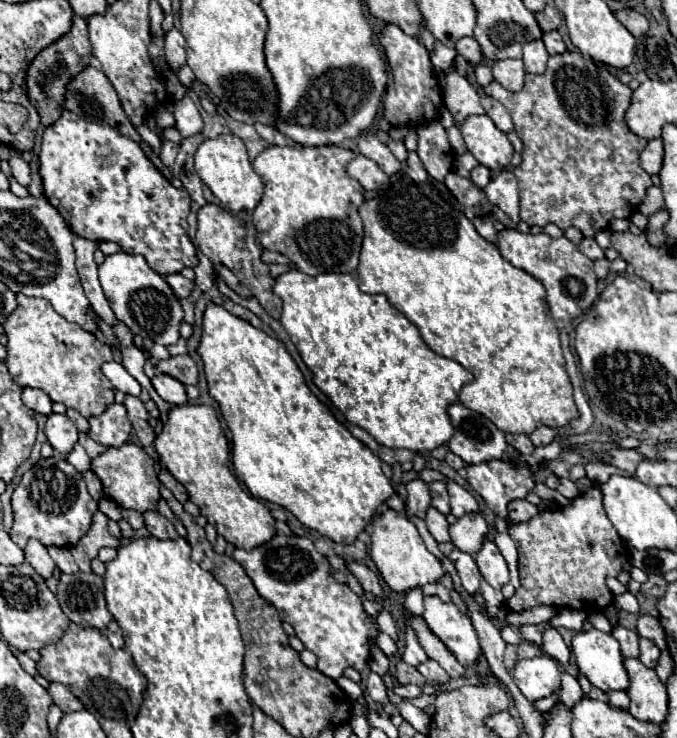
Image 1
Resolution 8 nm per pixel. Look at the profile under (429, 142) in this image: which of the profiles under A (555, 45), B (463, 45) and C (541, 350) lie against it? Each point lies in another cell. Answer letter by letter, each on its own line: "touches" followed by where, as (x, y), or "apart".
A: apart
B: apart
C: touches (426, 169)

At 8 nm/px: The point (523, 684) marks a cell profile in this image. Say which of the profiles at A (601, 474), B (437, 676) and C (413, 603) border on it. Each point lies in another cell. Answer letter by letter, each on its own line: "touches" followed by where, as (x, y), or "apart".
A: apart
B: apart
C: apart

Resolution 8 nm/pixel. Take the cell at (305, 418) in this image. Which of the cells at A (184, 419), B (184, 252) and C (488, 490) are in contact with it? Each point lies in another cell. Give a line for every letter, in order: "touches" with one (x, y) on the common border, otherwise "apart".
A: touches (246, 488)
B: apart
C: apart

